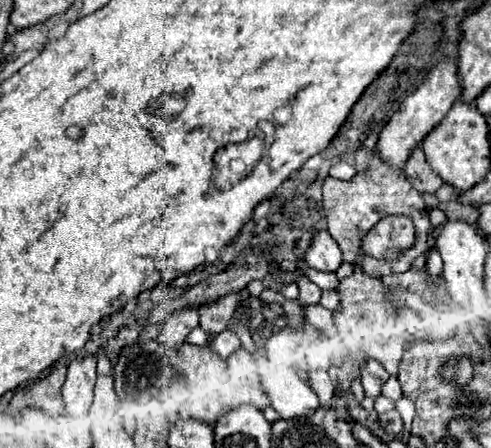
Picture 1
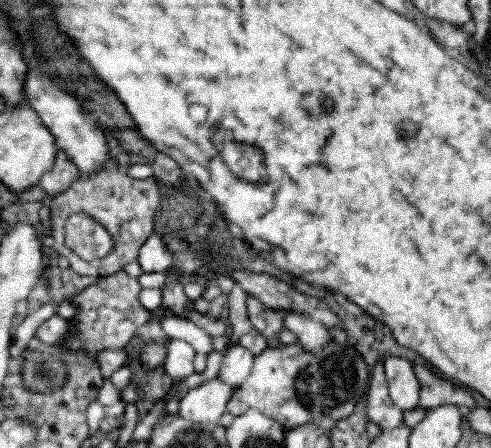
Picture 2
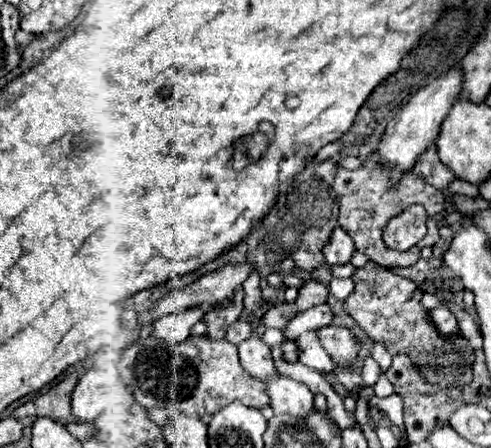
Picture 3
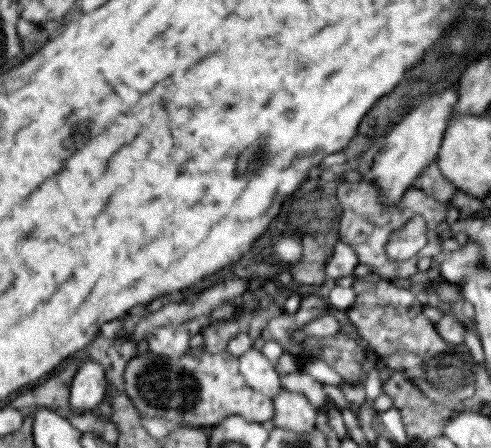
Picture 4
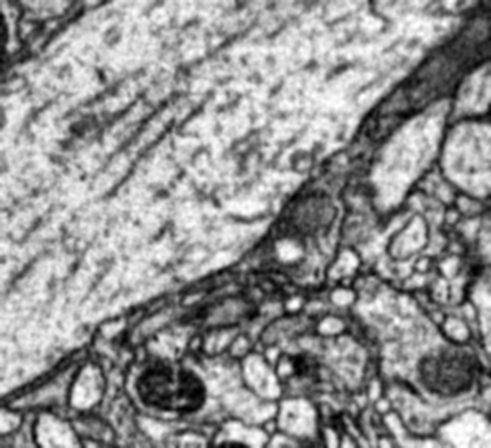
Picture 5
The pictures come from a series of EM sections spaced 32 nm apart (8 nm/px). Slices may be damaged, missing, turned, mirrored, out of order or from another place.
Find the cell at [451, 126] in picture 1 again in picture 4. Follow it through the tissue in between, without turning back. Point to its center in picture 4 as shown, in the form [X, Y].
[471, 152]

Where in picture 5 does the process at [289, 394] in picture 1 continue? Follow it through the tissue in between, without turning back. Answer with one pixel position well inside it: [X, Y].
[298, 416]

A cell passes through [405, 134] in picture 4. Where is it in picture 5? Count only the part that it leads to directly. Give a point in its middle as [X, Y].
[414, 147]

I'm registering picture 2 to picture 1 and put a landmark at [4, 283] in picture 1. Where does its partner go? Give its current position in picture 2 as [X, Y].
[476, 281]

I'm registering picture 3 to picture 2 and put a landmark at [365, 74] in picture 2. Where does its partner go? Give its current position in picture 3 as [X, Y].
[123, 63]

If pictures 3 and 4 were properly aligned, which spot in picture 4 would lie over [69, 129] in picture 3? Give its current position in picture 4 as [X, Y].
[68, 118]

